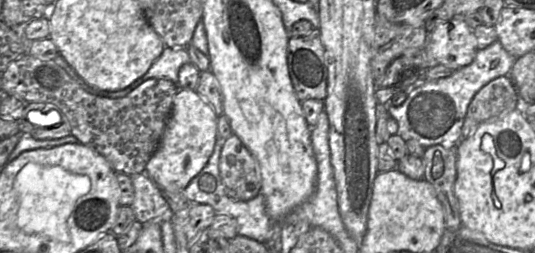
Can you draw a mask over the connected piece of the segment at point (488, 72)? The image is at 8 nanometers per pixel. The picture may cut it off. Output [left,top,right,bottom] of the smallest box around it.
[388,40,515,148]

